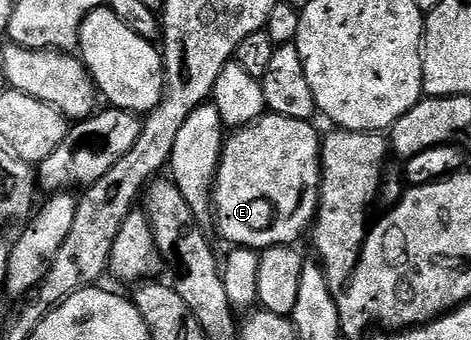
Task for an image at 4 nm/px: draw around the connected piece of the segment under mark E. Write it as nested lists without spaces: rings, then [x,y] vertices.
[[[265,114],[257,118],[254,122],[250,122],[245,128],[235,129],[235,131],[225,139],[224,149],[220,155],[220,165],[216,170],[216,185],[212,188],[212,206],[214,209],[216,228],[220,231],[221,238],[228,243],[228,246],[254,248],[257,250],[273,248],[279,244],[292,246],[297,243],[295,240],[298,239],[303,232],[305,235],[305,233],[309,231],[310,225],[316,216],[316,209],[320,204],[320,145],[322,143],[322,136],[316,133],[314,125],[315,123],[307,120]]]

